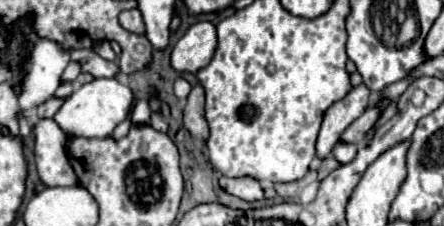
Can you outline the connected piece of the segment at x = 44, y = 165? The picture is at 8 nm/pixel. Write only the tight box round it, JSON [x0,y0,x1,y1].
[33,119,77,187]

